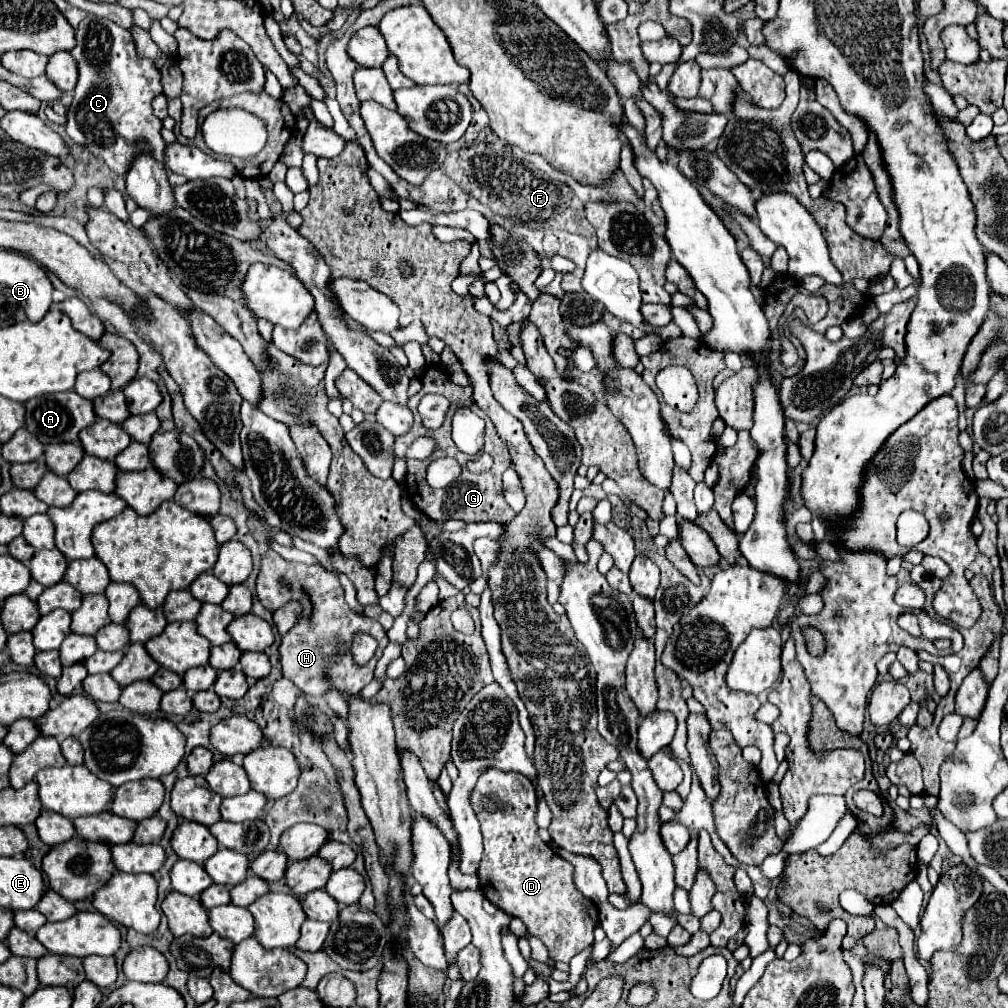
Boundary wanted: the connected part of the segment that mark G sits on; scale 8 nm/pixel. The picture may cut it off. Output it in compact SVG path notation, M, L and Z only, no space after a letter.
M487 422L487 438L485 438L485 452L493 456L495 464L489 472L485 474L471 474L471 472L463 472L461 478L457 482L453 482L453 486L447 486L443 490L433 490L427 480L425 480L425 468L427 468L427 460L419 462L419 460L407 460L407 492L413 500L413 504L431 520L435 522L447 522L447 520L463 520L463 522L485 522L485 520L495 520L495 522L511 522L515 512L509 508L509 504L503 498L503 488L501 488L501 474L511 466L509 462L509 450L505 450L505 444L501 442L501 438L497 438L495 426L493 422Z

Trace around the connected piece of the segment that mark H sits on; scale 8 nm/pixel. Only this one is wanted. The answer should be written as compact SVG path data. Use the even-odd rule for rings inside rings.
M267 550L261 556L261 570L257 576L257 598L259 602L275 612L281 606L285 606L291 600L297 600L301 604L301 616L297 624L283 636L279 652L281 652L281 664L283 664L283 676L289 678L305 696L319 698L329 690L329 682L343 694L351 696L357 694L363 686L367 686L373 680L373 670L384 648L389 643L387 633L381 628L379 622L373 618L361 616L353 612L343 596L343 588L329 570L325 570L321 564L297 564L281 560L281 556L273 550ZM355 634L369 634L373 636L379 646L373 660L359 666L353 662L351 642Z

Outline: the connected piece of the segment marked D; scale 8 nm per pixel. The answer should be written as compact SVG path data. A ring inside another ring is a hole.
M489 768L477 780L471 796L473 810L481 822L485 852L479 866L483 894L497 908L521 918L527 930L541 938L555 962L565 962L593 944L597 908L583 898L573 884L573 866L553 852L537 834L535 786L519 772Z

